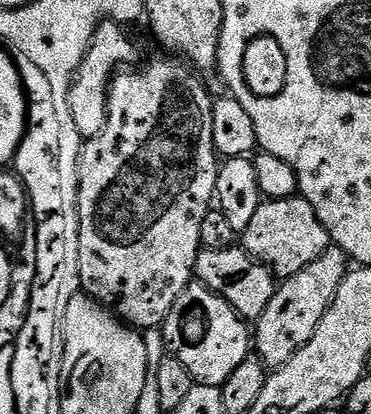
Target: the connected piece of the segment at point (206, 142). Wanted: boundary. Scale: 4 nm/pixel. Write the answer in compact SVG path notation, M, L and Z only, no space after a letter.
M164 56L168 58L152 58L145 64L141 70L132 70L136 68L124 68L113 77L108 87L108 119L102 128L102 132L98 132L98 136L87 139L83 143L83 149L80 151L80 175L78 176L78 216L80 217L80 235L78 236L78 264L80 265L80 290L88 294L91 298L95 298L97 302L101 302L103 306L108 307L113 314L122 322L128 323L133 328L139 328L141 331L163 327L166 316L170 316L170 308L174 308L174 300L178 300L178 296L182 296L190 283L194 281L196 273L196 257L202 248L200 245L200 237L202 236L202 220L206 220L208 211L213 209L214 199L216 197L216 181L218 180L221 163L218 161L216 153L216 145L214 144L214 112L212 104L213 95L208 95L208 90L204 87L204 82L199 78L201 75L185 59L179 56Z

